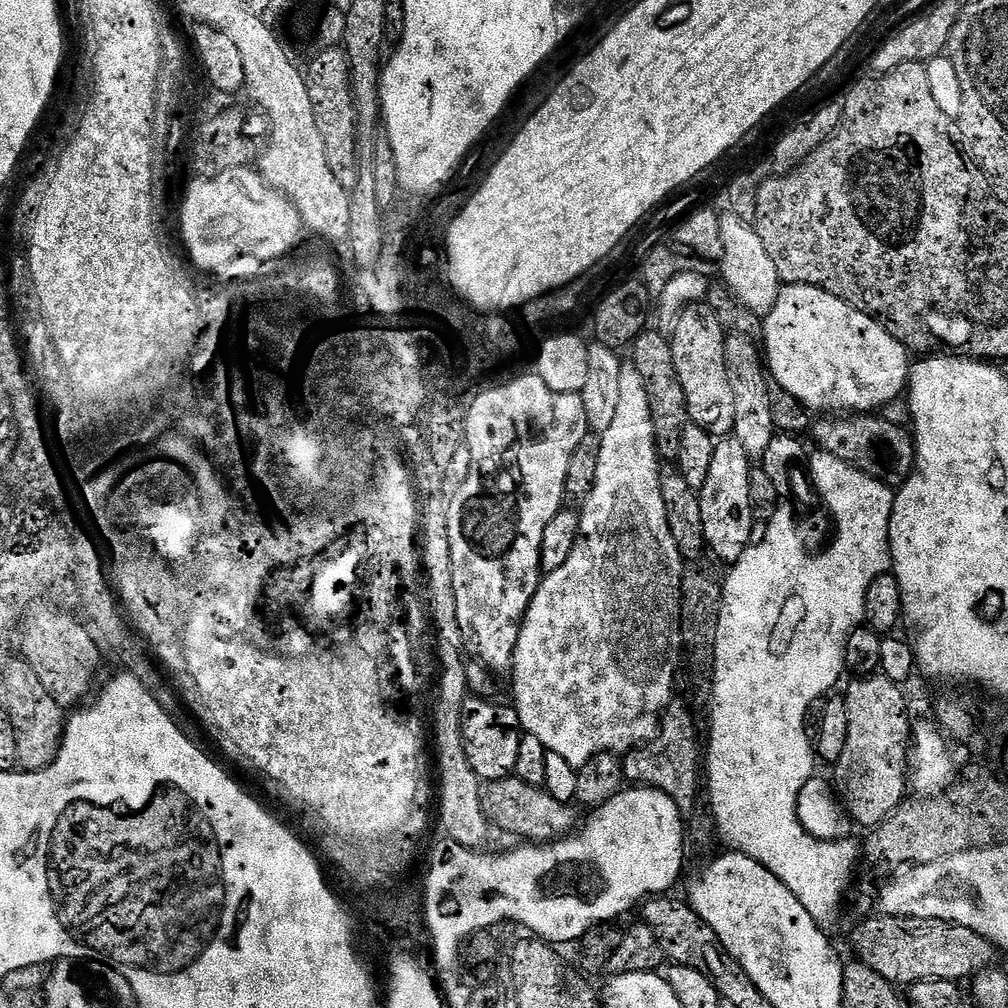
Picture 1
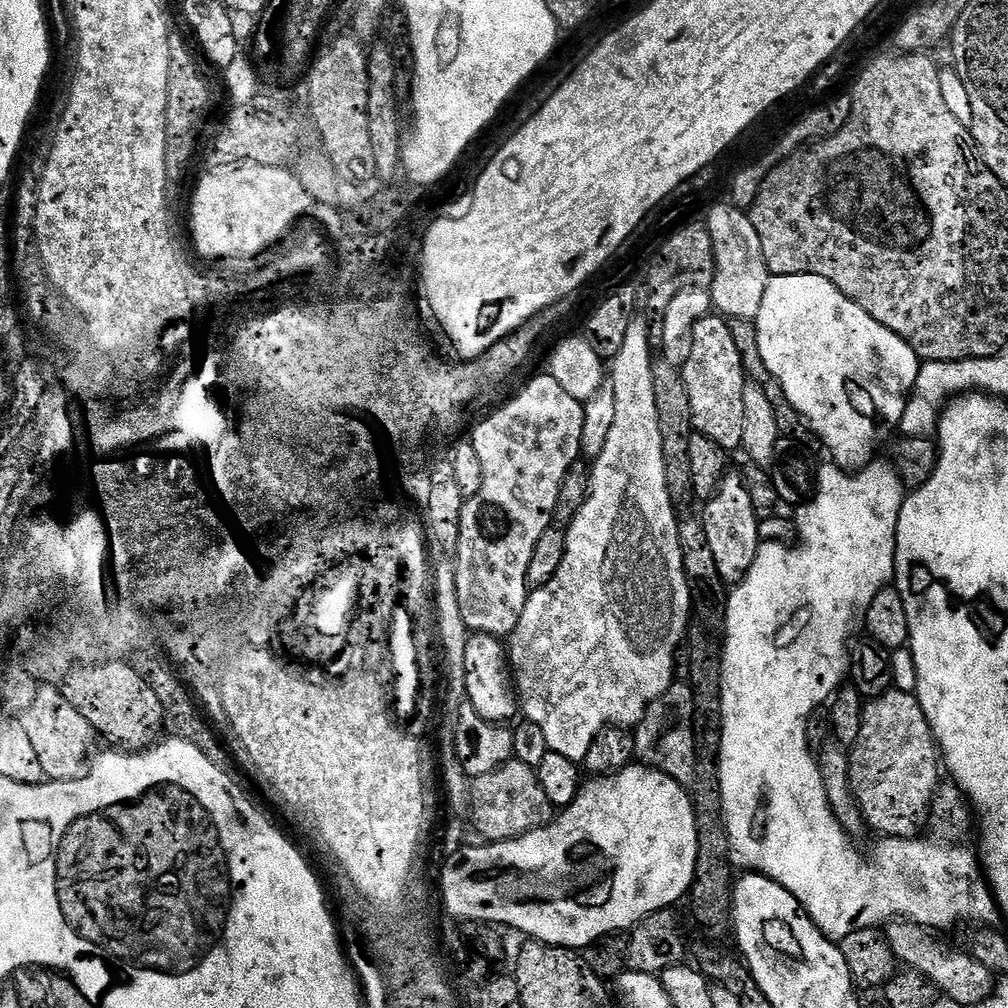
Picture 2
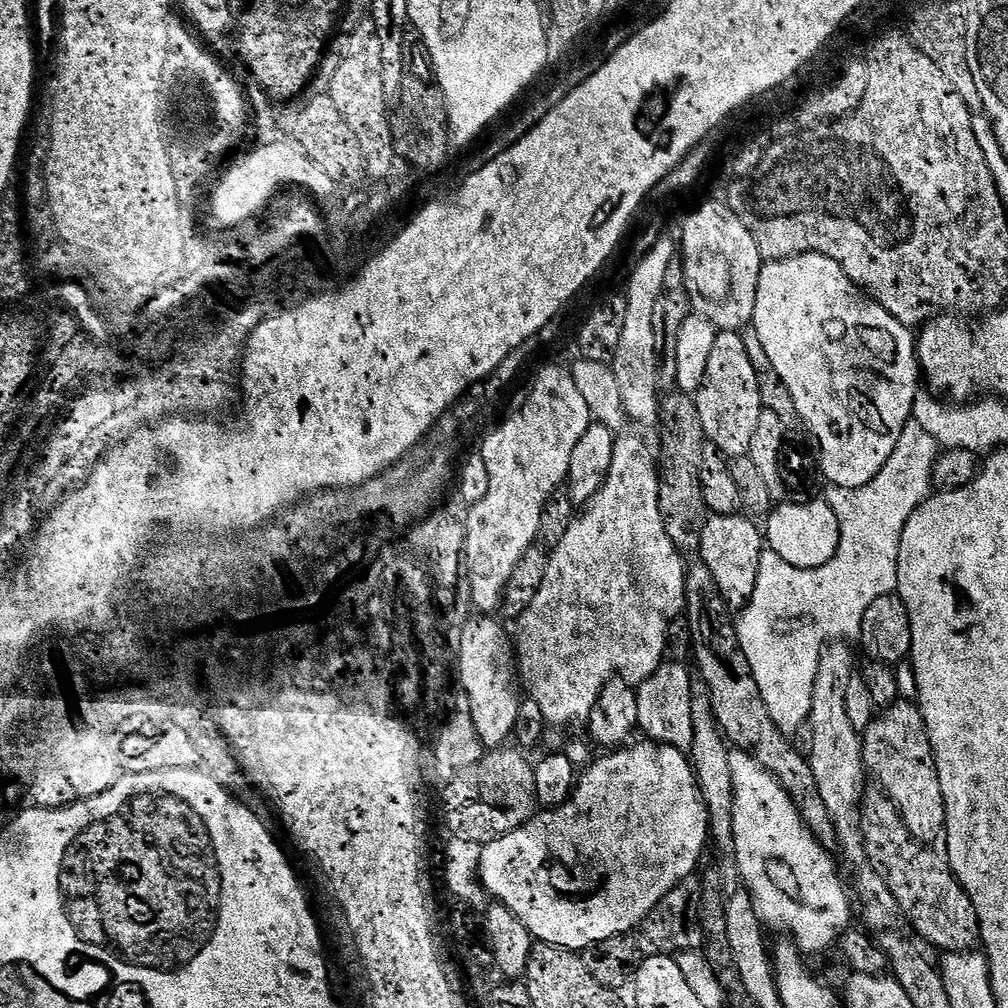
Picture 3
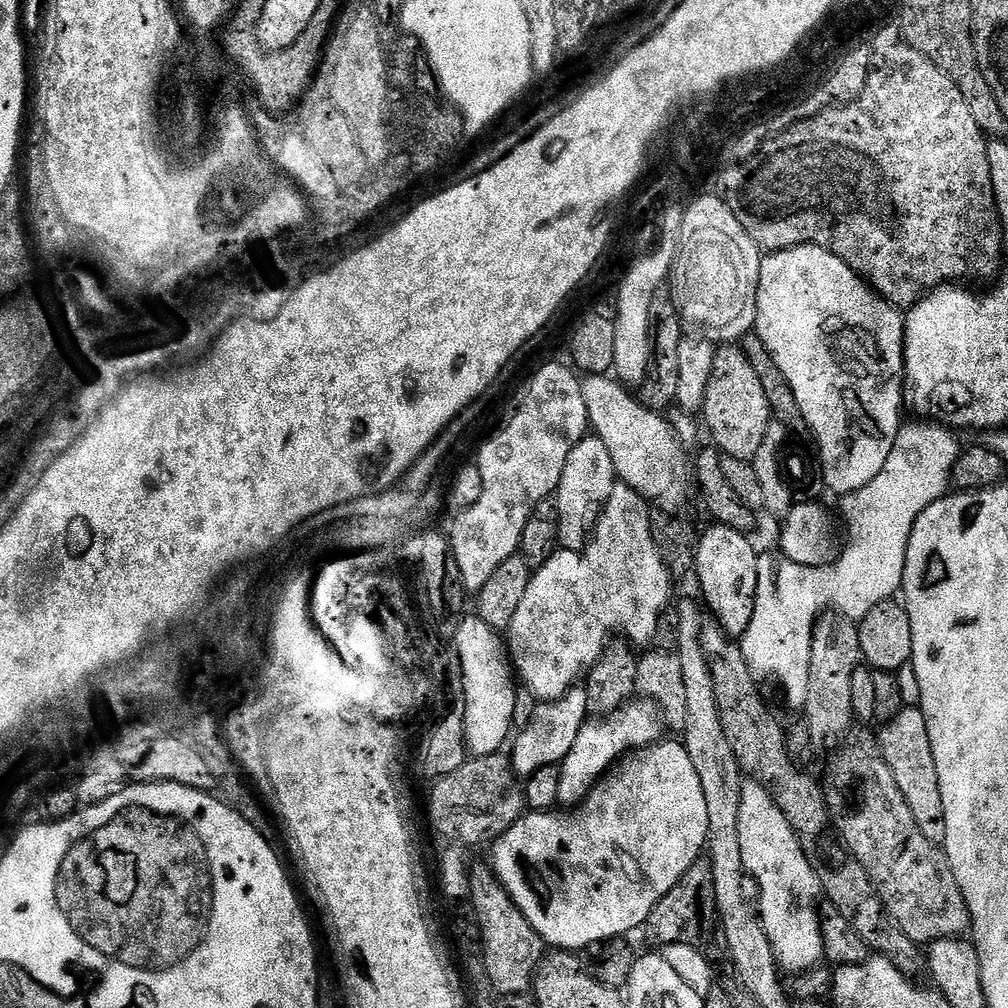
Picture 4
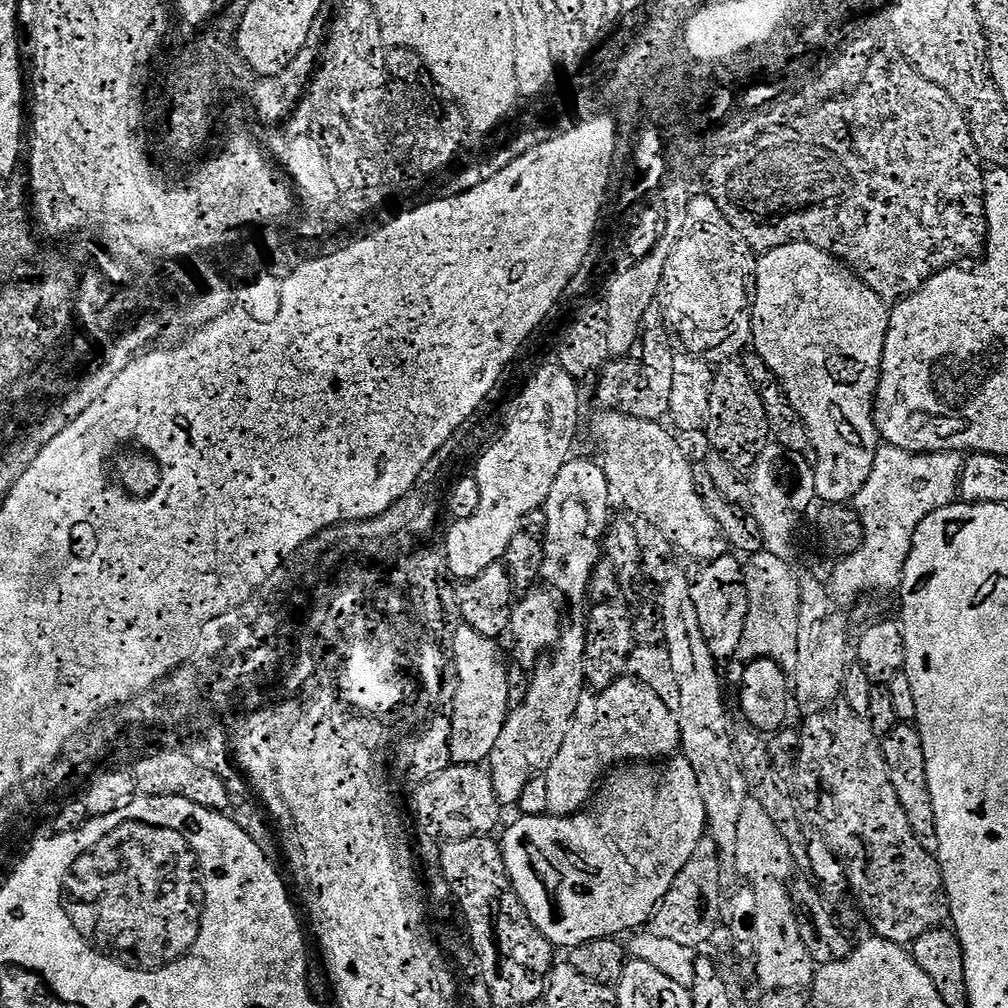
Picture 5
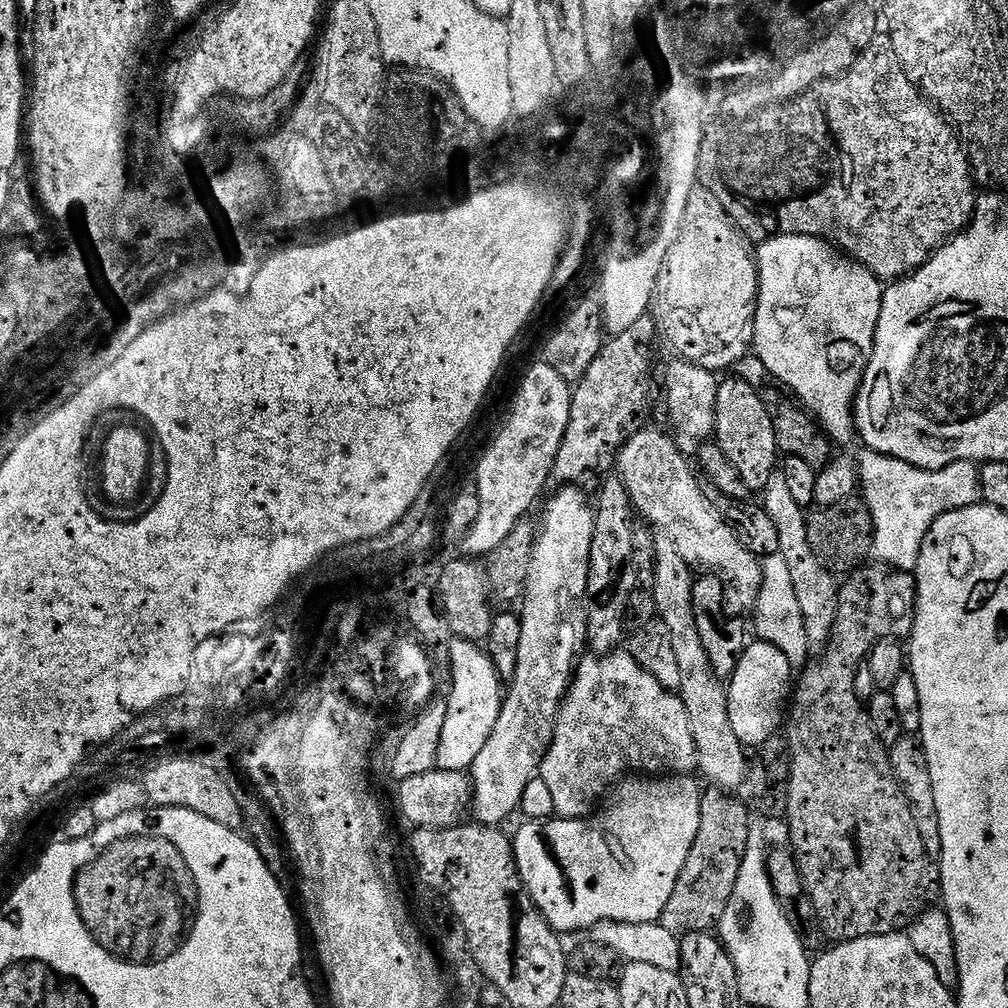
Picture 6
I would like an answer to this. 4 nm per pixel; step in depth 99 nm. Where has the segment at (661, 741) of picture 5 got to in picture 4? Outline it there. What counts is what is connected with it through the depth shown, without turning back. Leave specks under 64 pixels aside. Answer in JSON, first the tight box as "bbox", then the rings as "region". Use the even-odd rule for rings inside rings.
{"bbox":[558,723,651,808],"region":[[[589,723],[583,725],[572,744],[572,750],[560,764],[558,804],[566,808],[579,804],[592,791],[597,780],[627,753],[625,747],[643,747],[649,741],[651,732],[648,726],[602,726]]]}

